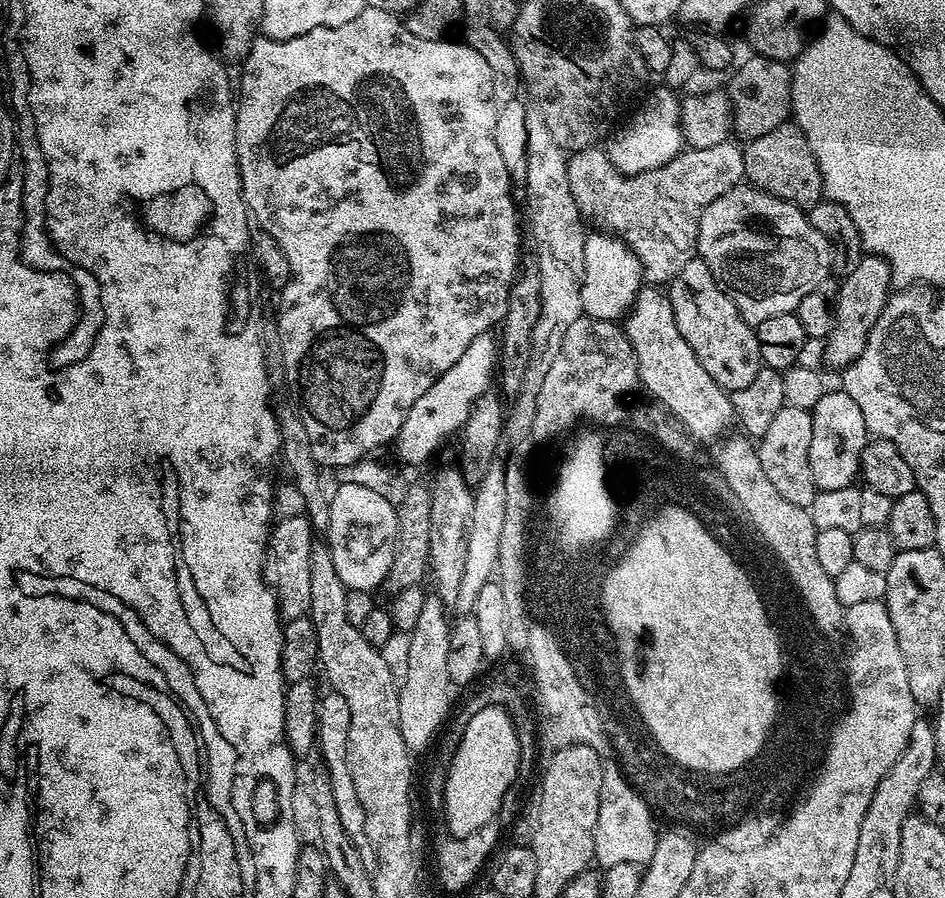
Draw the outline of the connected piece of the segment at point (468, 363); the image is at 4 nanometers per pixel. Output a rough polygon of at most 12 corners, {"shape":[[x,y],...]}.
{"shape":[[474,338],[410,406],[394,441],[426,463],[489,391],[498,344]]}

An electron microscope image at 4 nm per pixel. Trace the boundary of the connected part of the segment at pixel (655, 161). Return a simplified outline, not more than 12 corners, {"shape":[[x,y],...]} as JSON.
{"shape":[[659,86],[609,139],[626,176],[670,162],[685,147],[681,97]]}

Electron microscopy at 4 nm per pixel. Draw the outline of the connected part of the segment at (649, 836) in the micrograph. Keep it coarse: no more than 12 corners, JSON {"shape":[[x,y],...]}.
{"shape":[[601,764],[593,854],[647,865],[657,829],[620,765]]}

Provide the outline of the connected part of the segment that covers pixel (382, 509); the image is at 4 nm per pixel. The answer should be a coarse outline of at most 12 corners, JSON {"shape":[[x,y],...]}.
{"shape":[[341,483],[326,535],[345,588],[383,585],[400,533],[397,505]]}

